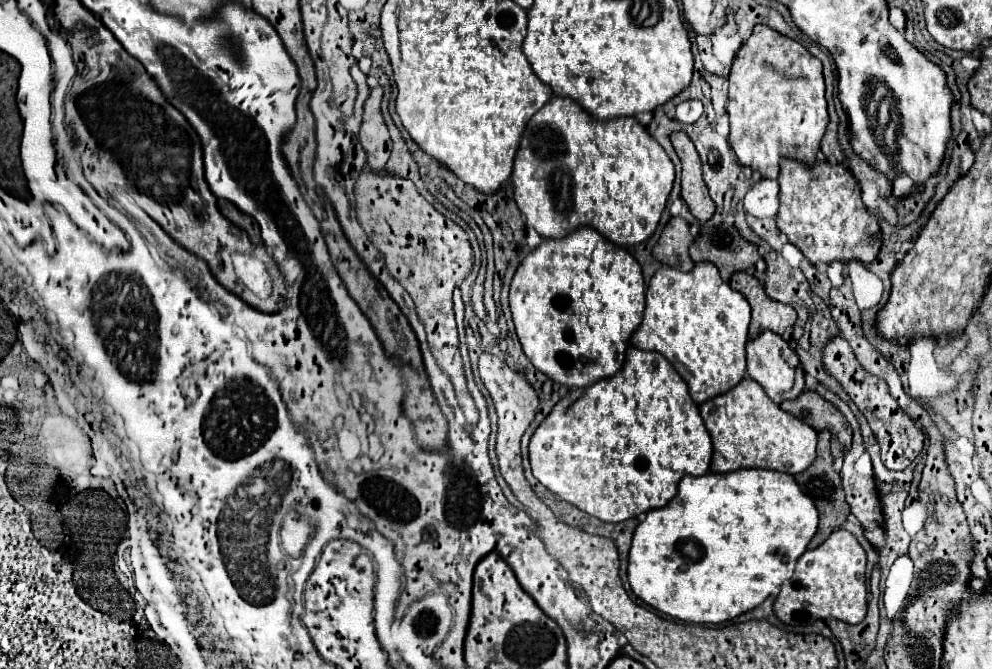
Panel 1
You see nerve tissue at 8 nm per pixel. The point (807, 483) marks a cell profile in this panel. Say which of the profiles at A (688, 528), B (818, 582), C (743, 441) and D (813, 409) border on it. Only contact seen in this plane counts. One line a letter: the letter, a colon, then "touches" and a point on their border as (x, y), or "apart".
A: touches (814, 505)
B: touches (825, 539)
C: touches (814, 460)
D: touches (829, 441)

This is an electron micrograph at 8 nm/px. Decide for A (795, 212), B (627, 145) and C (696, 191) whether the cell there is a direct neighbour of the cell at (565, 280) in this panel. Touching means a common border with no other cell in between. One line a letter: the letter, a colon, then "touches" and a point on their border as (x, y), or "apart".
A: apart
B: touches (592, 229)
C: apart

